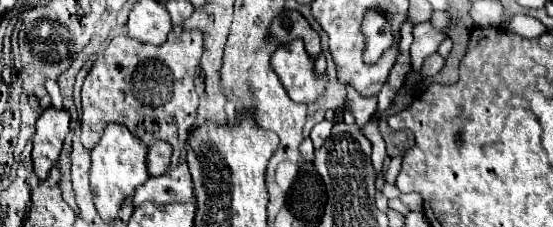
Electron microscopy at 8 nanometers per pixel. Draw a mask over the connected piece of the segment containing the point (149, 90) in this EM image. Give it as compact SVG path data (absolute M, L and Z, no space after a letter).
M174 27L174 31L168 35L168 41L160 47L138 43L136 39L130 39L126 35L118 35L98 55L92 71L88 73L88 77L82 85L82 143L84 143L86 149L92 149L100 141L108 123L126 125L148 147L154 141L164 139L174 149L172 163L170 163L168 171L162 173L160 177L148 179L148 183L138 187L138 201L134 201L134 207L140 207L146 201L166 205L166 203L186 203L186 201L194 199L194 187L192 187L192 177L190 177L190 171L188 171L188 165L186 165L184 145L186 145L186 139L188 139L188 131L194 125L196 109L198 109L198 95L196 95L194 79L196 79L196 71L198 71L202 51L204 51L204 39L202 39L202 31L198 31L198 29L176 31L176 27Z

